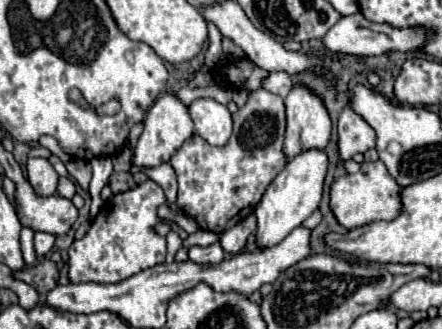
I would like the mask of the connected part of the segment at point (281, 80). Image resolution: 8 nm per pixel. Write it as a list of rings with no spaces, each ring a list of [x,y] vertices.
[[[278,72],[278,74],[270,74],[262,88],[270,90],[272,94],[278,94],[278,96],[286,98],[290,94],[290,90],[294,88],[294,84],[292,84],[292,78],[286,72]]]

